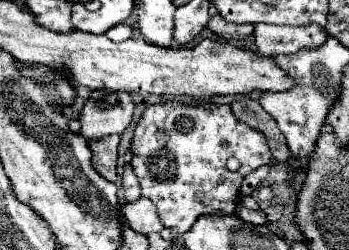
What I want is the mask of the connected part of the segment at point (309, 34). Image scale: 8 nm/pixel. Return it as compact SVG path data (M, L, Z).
M256 24L254 42L260 54L294 54L302 48L318 48L328 40L328 34L318 24L306 26L274 26L274 24Z

